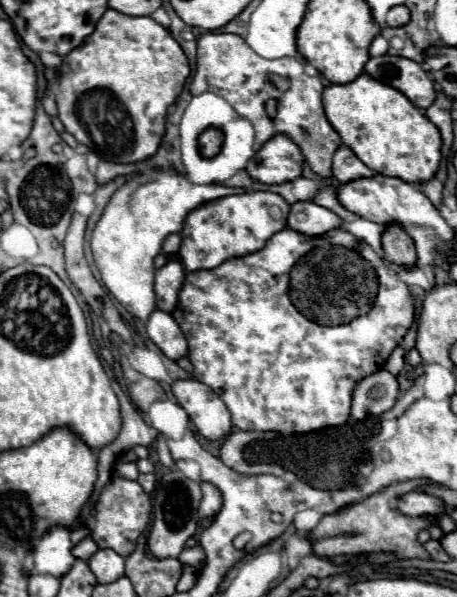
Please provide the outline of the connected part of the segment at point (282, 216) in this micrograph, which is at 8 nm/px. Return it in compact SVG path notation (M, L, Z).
M248 191L242 195L222 197L194 209L182 229L182 247L178 251L180 261L186 271L214 269L220 263L244 257L246 253L256 253L266 245L266 241L286 227L290 205L276 193L270 191Z

